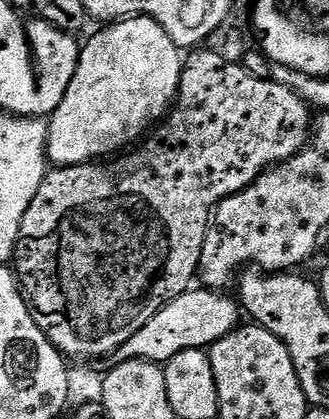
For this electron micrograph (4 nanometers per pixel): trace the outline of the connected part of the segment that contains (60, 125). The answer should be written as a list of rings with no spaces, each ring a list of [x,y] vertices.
[[[144,16],[123,18],[119,22],[102,25],[100,29],[89,43],[81,46],[75,76],[71,76],[71,84],[67,84],[67,92],[63,92],[59,108],[55,108],[48,119],[47,158],[54,167],[78,166],[84,162],[105,160],[132,147],[150,127],[160,123],[168,115],[176,99],[181,83],[183,54],[177,49],[171,36],[167,36],[167,32],[163,32],[163,28],[155,24],[155,20]]]

